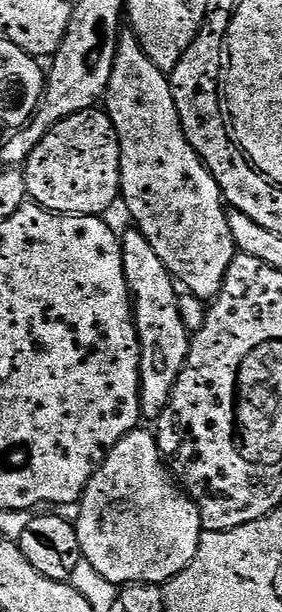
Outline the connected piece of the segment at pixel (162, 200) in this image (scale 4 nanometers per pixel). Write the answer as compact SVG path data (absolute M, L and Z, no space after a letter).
M129 28L123 29L118 39L114 72L104 99L104 110L116 128L118 143L122 145L121 197L130 201L130 214L138 221L142 236L152 244L156 256L164 260L175 279L190 289L188 291L193 297L217 299L236 257L232 228L226 219L228 206L212 172L202 163L201 156L192 148L184 132L171 79L160 68L156 68L152 60L148 60L140 40Z

